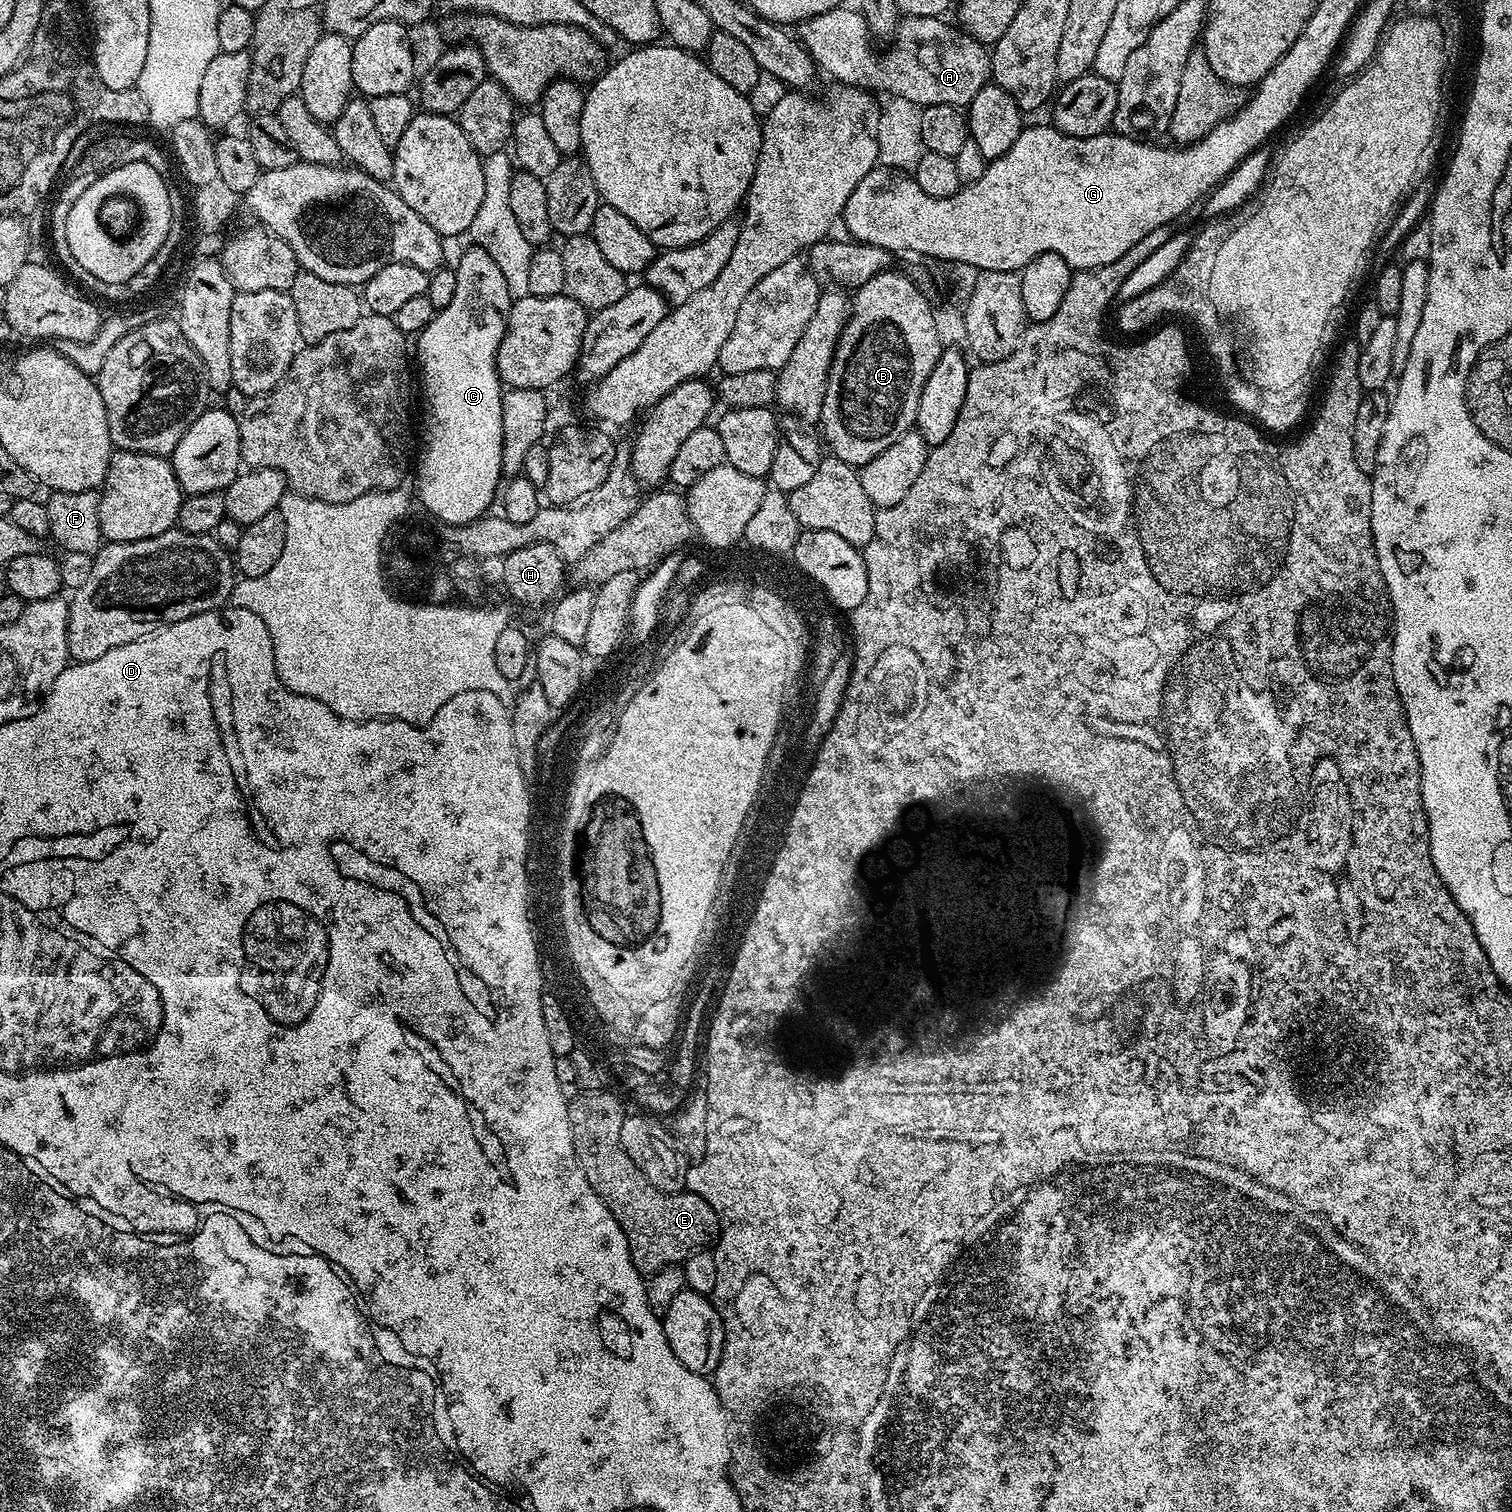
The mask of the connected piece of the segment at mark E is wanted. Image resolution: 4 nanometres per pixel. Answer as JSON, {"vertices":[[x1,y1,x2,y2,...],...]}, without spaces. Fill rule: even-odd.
{"vertices":[[611,1090,585,1092,568,1101,568,1121,574,1142,574,1154,586,1182,614,1214,614,1222,628,1243,630,1258,642,1274,651,1274,671,1264,683,1265,694,1252,715,1245,720,1234,720,1220,710,1202,698,1194,681,1190,671,1194,658,1190,630,1162,622,1150,624,1104]]}

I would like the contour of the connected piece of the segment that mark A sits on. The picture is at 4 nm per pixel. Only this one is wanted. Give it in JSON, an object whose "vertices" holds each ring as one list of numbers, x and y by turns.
{"vertices":[[841,6,801,20,798,39,811,54,815,67,829,72,843,85,885,88,893,97,908,98,921,106,953,104,956,108,964,108,974,94,989,83,990,56,981,41,971,38,959,40,944,22,934,16,901,19,894,32,896,41,892,49,885,56,879,56,872,49,872,40,868,37,868,17,859,7]]}

